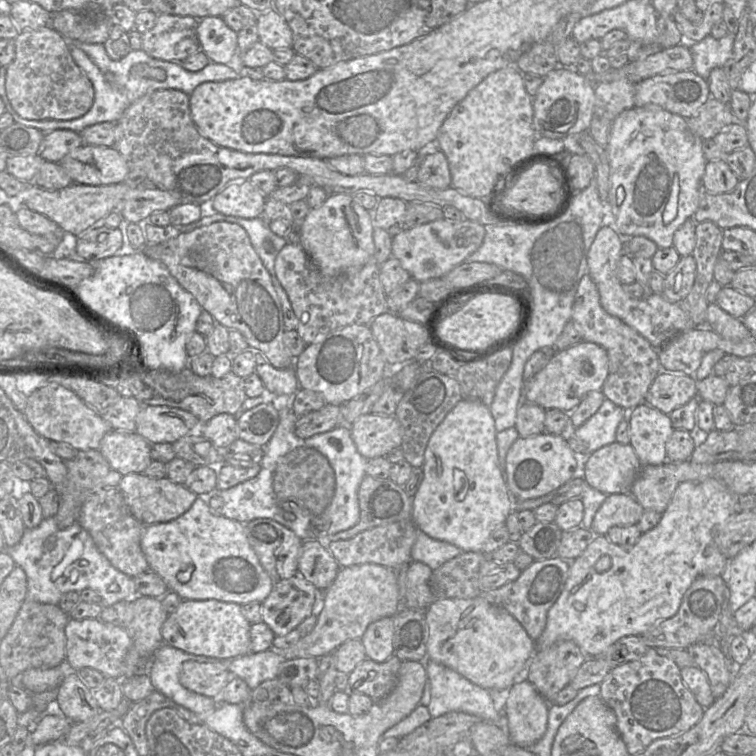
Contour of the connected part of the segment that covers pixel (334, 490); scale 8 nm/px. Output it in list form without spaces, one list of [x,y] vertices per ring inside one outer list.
[[[283,408],[279,410],[279,424],[277,426],[276,431],[274,432],[271,439],[268,441],[266,446],[264,447],[264,455],[261,461],[261,470],[257,476],[251,478],[247,481],[237,484],[234,487],[225,490],[214,490],[213,492],[208,493],[207,495],[198,495],[201,497],[205,497],[208,500],[214,496],[220,496],[223,501],[224,505],[221,511],[221,514],[229,519],[236,520],[240,523],[248,523],[254,519],[258,518],[269,518],[272,520],[277,521],[278,523],[282,524],[283,526],[292,530],[302,541],[305,540],[317,540],[321,544],[326,544],[326,539],[328,539],[331,535],[334,535],[338,532],[348,530],[349,528],[353,527],[357,524],[360,518],[360,509],[359,509],[359,502],[358,502],[358,489],[359,486],[366,476],[366,464],[368,459],[364,458],[357,450],[354,441],[351,438],[351,430],[349,425],[340,425],[328,432],[319,433],[309,438],[300,438],[295,434],[295,423],[298,417],[295,415],[291,408]]]

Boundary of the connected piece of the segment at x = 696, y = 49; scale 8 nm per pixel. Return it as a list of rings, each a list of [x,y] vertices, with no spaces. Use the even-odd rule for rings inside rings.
[[[727,33],[719,40],[708,35],[700,42],[689,44],[693,58],[692,70],[707,80],[710,72],[723,67],[732,57],[736,34]]]

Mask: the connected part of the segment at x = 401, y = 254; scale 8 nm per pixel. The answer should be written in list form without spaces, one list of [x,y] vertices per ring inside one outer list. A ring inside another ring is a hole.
[[[445,218],[405,228],[392,238],[392,257],[398,259],[402,268],[418,282],[442,278],[473,254],[483,243],[485,227],[468,219]]]

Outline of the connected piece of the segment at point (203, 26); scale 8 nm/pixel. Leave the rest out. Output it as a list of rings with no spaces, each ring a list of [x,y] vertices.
[[[205,17],[198,22],[197,36],[201,51],[214,63],[238,64],[237,34],[222,17]]]

